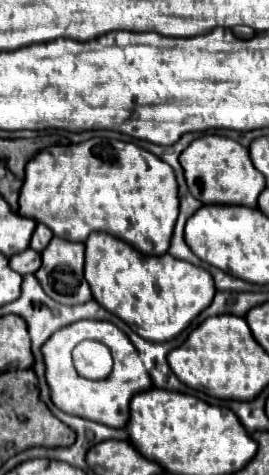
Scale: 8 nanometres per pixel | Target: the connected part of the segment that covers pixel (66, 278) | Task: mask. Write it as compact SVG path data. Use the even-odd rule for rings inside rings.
M52 238L50 244L42 250L42 266L36 272L36 278L40 280L44 292L58 300L60 304L84 304L92 298L90 286L84 280L84 244L82 242L70 242L70 240L62 240L62 238Z

